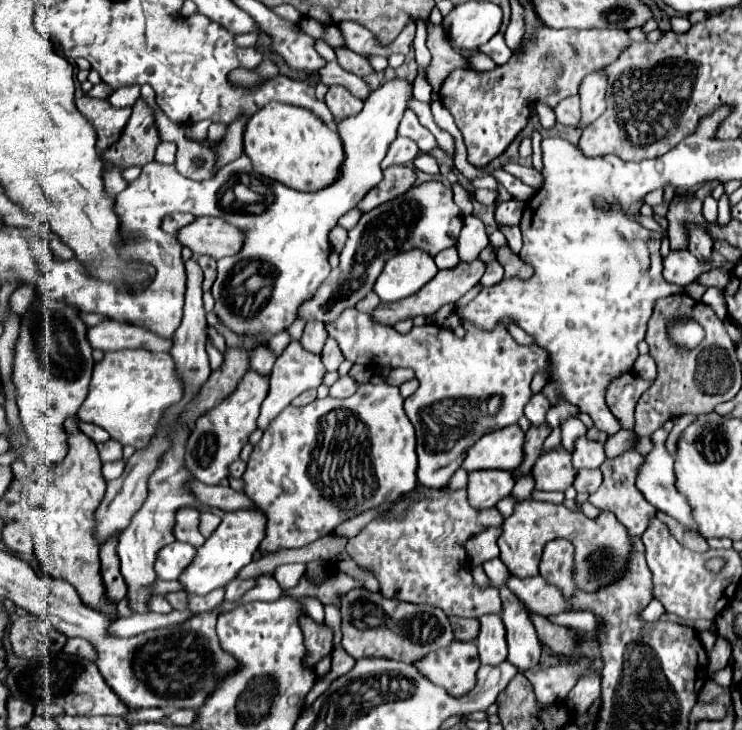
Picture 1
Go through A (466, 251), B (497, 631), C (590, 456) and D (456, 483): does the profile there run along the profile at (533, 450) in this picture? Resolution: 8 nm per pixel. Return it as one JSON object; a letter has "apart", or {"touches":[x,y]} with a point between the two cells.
{"A":"apart","B":"apart","C":"apart","D":"apart"}

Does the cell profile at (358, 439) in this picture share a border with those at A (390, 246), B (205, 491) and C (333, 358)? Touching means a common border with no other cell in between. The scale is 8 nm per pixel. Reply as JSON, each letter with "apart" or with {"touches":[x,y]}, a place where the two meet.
{"A":"apart","B":{"touches":[250,498]},"C":"apart"}

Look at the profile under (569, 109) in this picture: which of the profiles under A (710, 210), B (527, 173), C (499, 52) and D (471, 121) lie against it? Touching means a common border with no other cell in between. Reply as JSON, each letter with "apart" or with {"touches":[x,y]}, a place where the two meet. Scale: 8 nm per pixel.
{"A":"apart","B":"apart","C":"apart","D":{"touches":[565,98]}}

